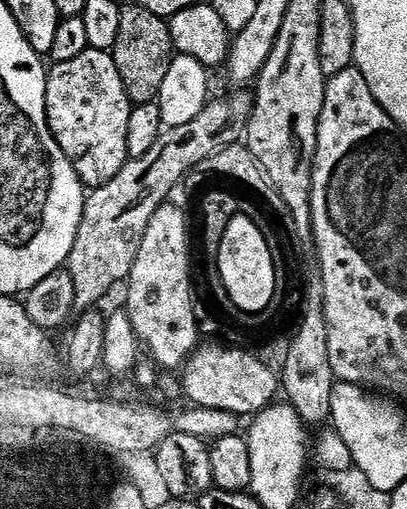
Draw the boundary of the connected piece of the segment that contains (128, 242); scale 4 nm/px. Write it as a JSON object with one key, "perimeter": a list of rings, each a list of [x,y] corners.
{"perimeter":[[[136,157],[128,161],[114,179],[98,185],[84,199],[82,221],[65,265],[73,278],[76,309],[98,305],[111,285],[128,278],[151,216],[151,204],[146,197],[154,185],[146,178],[147,172],[146,163],[141,157]]]}

